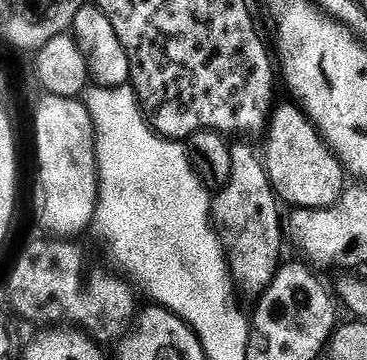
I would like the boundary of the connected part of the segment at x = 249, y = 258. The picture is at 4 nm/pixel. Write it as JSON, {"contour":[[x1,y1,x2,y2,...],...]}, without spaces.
{"contour":[[249,160,249,168,231,168,231,172,237,172,237,180,233,184,224,181,222,192,217,192,212,197,211,204,233,204,233,212,221,212,221,224,219,225,220,235,227,249,227,255,231,265,231,271,236,283,241,284,252,294,260,294,265,291,273,280,277,269,283,263,281,257,281,232,283,236,283,212,279,207,279,201,273,191,273,186,269,182,269,175,265,173,264,163,259,168,253,168,253,160]]}

